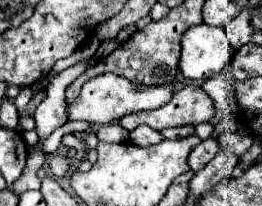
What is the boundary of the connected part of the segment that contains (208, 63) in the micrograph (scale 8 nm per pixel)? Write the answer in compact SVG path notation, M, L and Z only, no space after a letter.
M194 26L182 36L182 42L184 56L180 60L180 70L186 78L196 82L218 76L232 58L232 48L226 40L224 28L218 26Z

